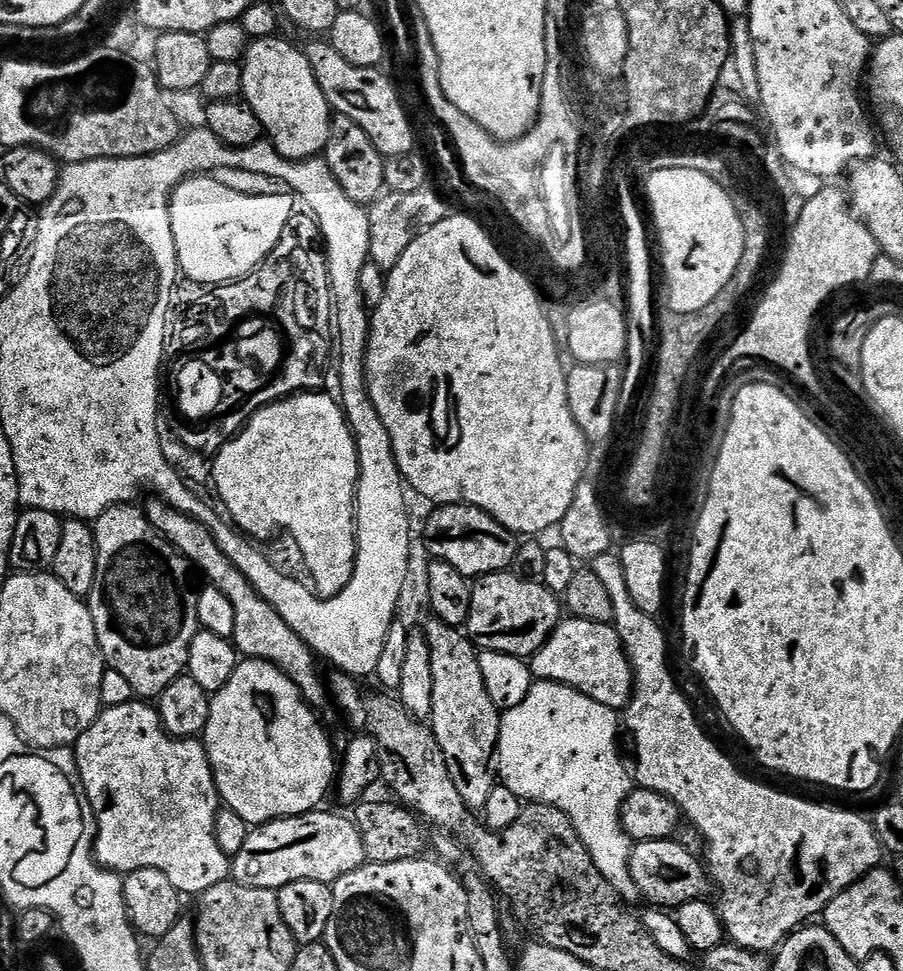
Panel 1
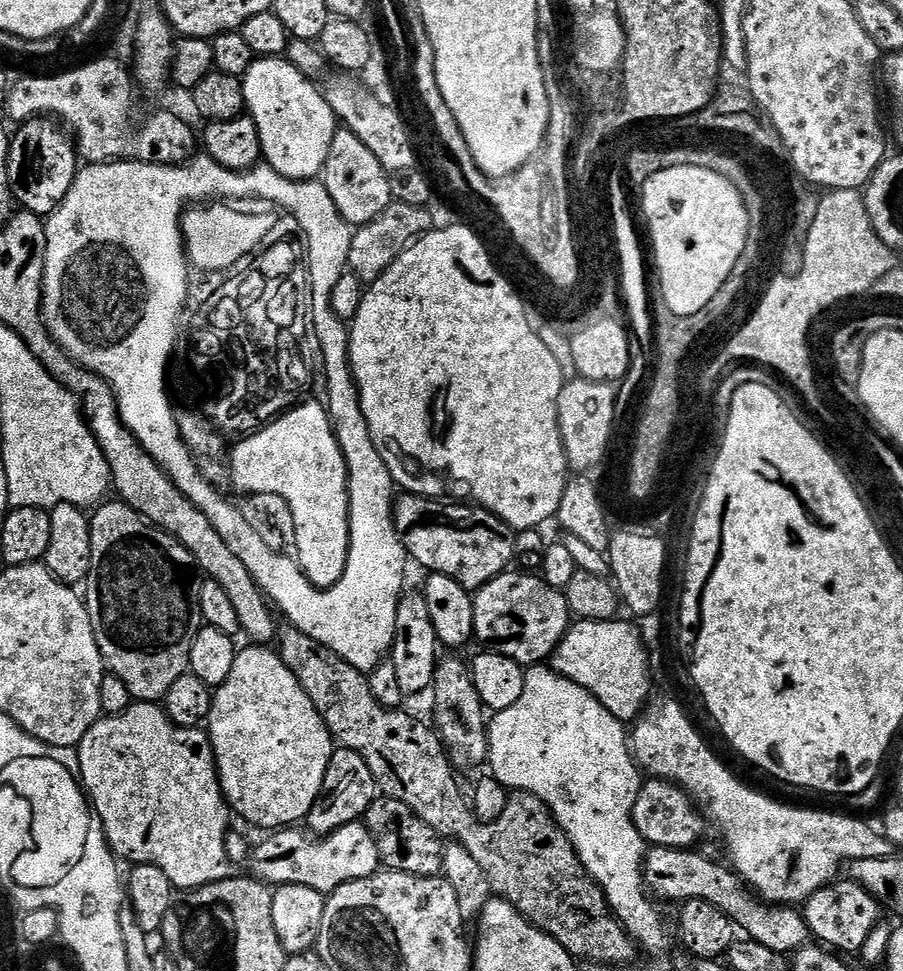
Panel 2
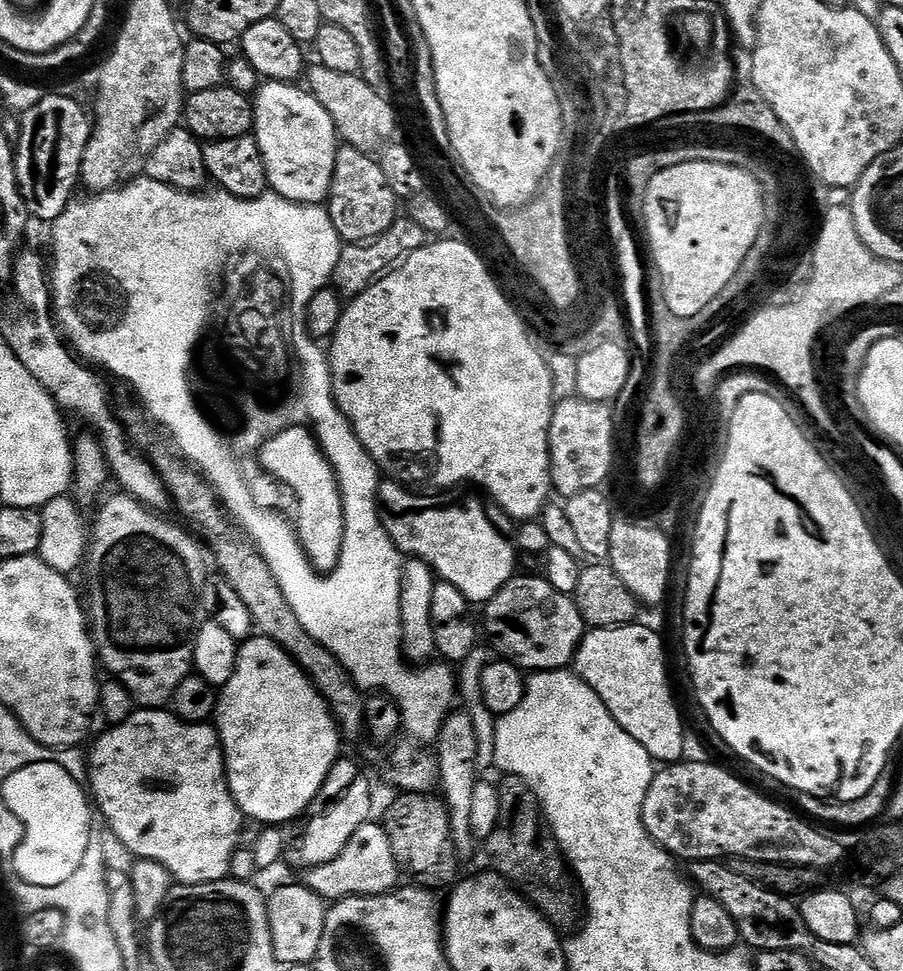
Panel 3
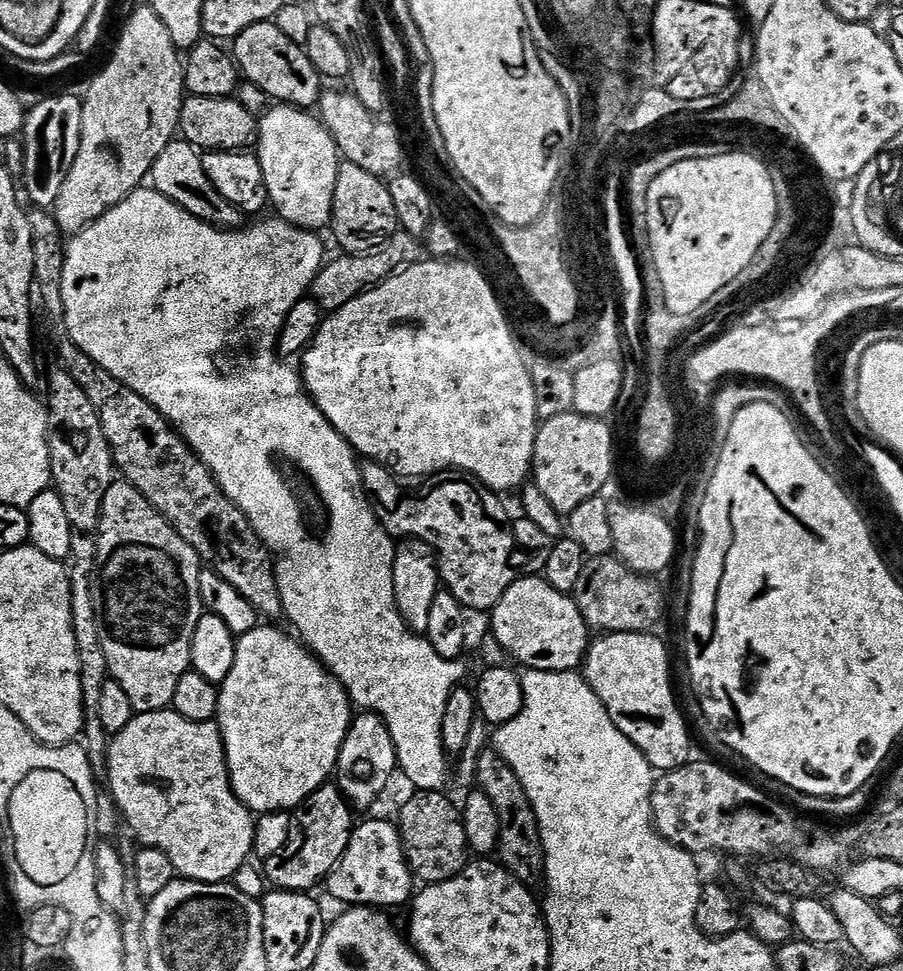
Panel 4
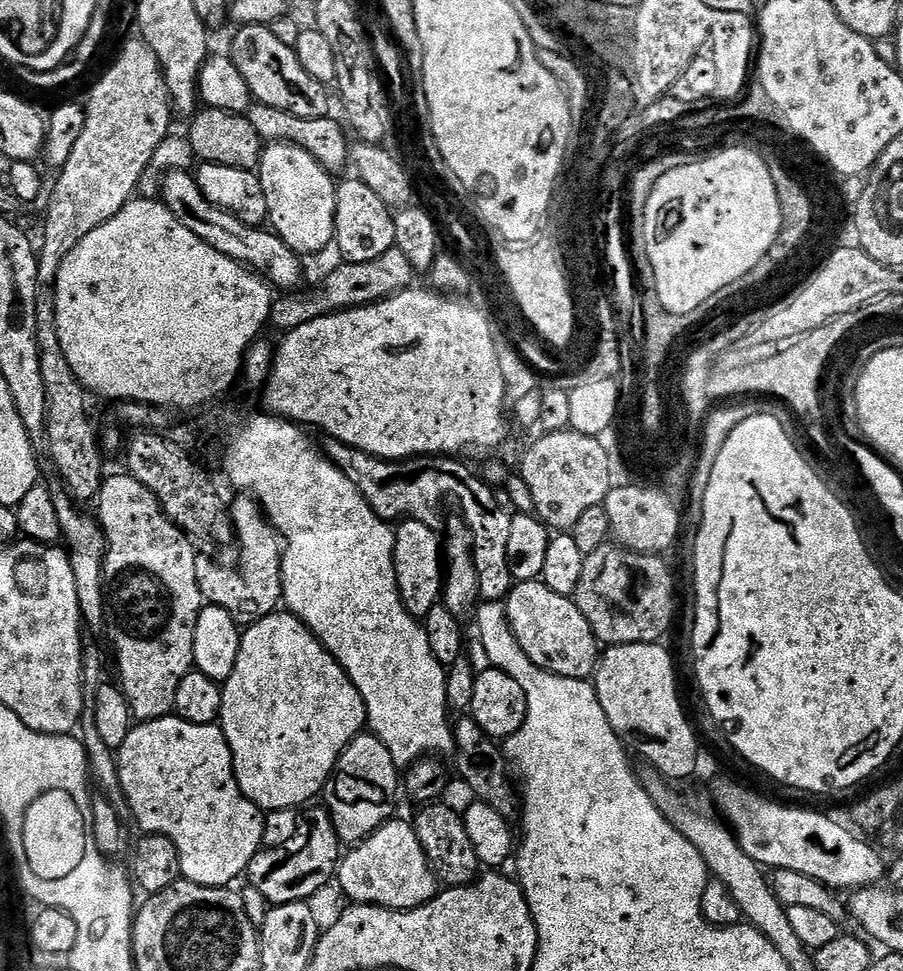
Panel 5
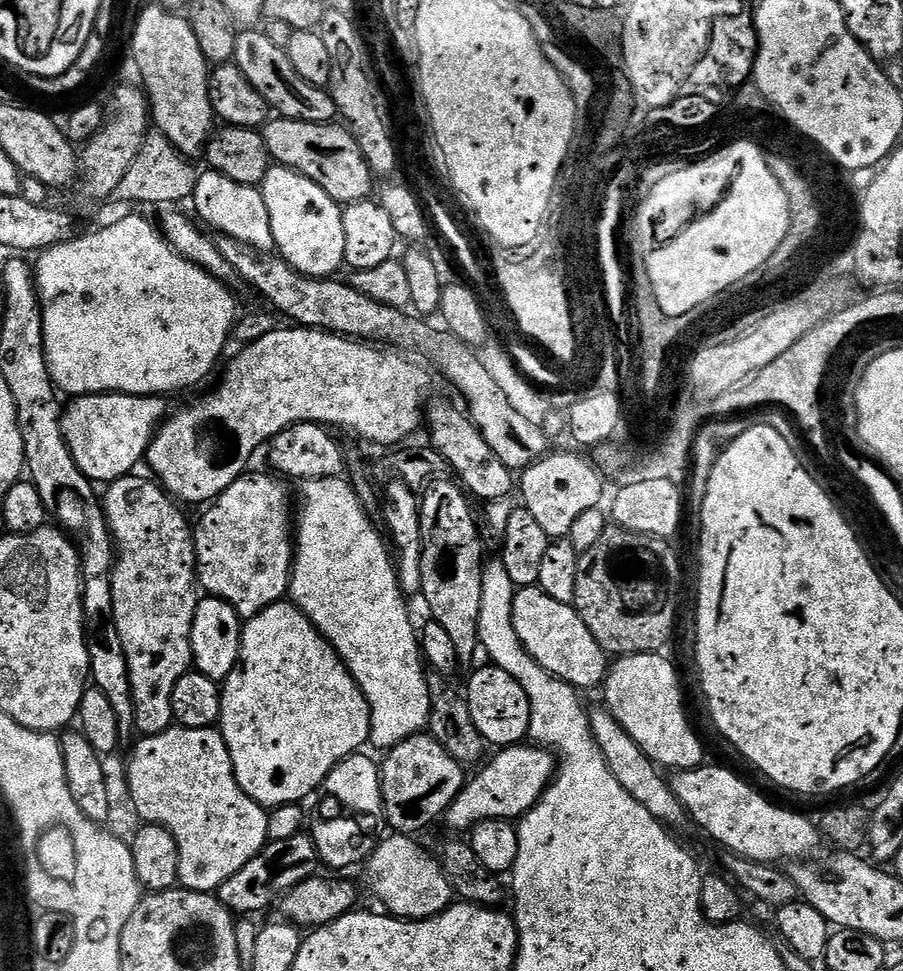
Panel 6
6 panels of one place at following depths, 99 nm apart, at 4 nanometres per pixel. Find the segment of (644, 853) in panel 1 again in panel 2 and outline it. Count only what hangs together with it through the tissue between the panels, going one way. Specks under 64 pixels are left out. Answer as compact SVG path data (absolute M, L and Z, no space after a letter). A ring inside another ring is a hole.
M649 847L644 858L644 882L649 893L655 894L661 901L663 901L662 899L677 900L677 902L705 900L718 906L718 910L726 913L747 939L762 942L762 946L770 946L770 950L775 952L795 954L809 943L810 929L808 923L804 921L803 911L792 906L773 906L761 900L759 895L740 879L740 875L736 871L706 862L696 850Z

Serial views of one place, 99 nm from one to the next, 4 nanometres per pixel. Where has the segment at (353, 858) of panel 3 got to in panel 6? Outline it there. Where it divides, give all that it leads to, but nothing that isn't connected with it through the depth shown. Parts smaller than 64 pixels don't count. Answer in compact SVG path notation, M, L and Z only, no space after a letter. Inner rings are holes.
M388 834L379 841L372 855L366 861L368 868L368 888L385 904L387 911L402 920L425 920L431 916L442 914L454 903L452 884L446 878L443 863L436 860L419 844L419 839L408 834Z

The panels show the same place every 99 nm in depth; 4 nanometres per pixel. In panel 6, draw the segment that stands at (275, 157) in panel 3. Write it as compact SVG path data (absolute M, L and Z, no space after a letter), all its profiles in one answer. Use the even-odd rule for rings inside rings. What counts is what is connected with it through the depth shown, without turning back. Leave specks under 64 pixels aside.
M269 168L266 178L258 187L266 198L266 210L270 210L270 230L274 230L275 251L302 274L317 278L335 277L339 273L336 271L345 267L346 234L342 234L344 213L341 205L334 198L330 198L330 194L326 194L326 190L318 186L318 182L312 182L293 168Z

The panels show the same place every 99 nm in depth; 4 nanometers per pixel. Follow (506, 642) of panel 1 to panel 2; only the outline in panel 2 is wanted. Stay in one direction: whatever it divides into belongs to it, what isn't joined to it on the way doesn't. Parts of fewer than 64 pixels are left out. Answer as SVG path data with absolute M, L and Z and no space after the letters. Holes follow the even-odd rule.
M512 571L501 572L475 593L472 602L475 639L481 640L485 649L506 654L514 662L536 666L551 657L569 630L568 600L561 589L550 586L539 575Z

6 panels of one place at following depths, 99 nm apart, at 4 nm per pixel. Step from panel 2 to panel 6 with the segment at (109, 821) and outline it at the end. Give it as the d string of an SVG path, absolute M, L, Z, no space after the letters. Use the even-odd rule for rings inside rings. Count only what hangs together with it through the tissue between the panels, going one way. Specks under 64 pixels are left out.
M173 726L165 730L162 734L154 734L153 736L137 739L135 744L136 749L133 750L132 757L127 757L126 763L130 794L133 795L138 814L141 815L144 822L161 824L166 830L170 830L170 834L174 834L174 842L178 842L180 884L195 892L215 893L222 886L222 882L226 882L226 878L238 874L238 870L242 870L242 866L246 866L246 862L250 862L264 849L264 845L269 843L268 812L261 804L254 802L254 798L250 798L242 790L242 786L238 786L236 775L234 774L234 766L230 758L230 750L226 746L224 737L220 735L216 728L182 728Z

